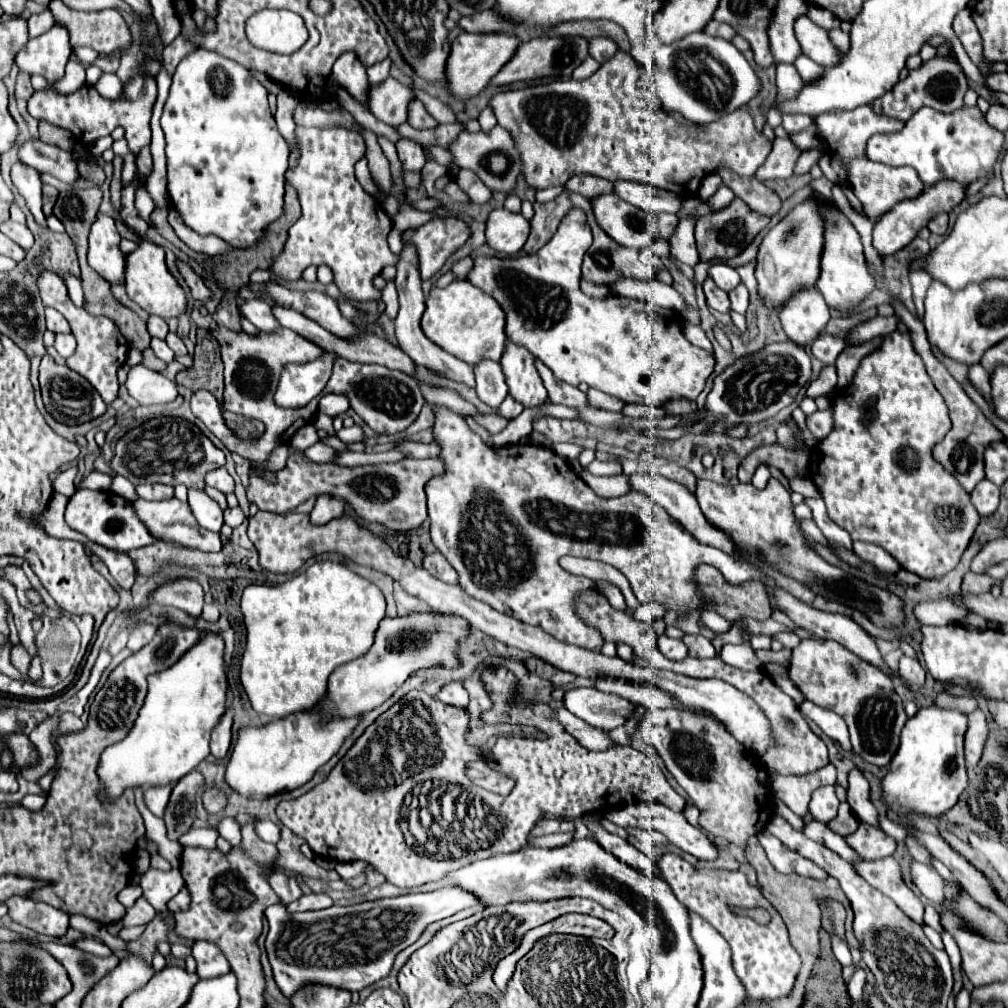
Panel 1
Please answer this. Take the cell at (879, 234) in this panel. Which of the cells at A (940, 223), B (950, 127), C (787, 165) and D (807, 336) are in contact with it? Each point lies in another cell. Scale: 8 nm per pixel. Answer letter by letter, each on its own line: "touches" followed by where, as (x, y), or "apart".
A: touches (936, 215)
B: touches (946, 180)
C: apart
D: apart

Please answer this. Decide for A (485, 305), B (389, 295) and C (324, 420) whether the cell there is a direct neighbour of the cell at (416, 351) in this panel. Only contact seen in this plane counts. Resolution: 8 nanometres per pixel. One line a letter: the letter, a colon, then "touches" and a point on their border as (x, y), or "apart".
A: touches (437, 343)
B: touches (398, 299)
C: apart

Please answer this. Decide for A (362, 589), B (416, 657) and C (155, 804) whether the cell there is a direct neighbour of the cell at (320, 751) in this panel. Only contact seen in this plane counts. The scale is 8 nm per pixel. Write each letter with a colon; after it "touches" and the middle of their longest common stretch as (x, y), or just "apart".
A: touches (292, 713)
B: touches (347, 717)
C: apart

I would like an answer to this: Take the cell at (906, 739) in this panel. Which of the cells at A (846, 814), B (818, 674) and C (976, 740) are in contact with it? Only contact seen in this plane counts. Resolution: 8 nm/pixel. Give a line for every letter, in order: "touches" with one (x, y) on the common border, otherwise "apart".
A: apart
B: touches (899, 742)
C: touches (963, 742)

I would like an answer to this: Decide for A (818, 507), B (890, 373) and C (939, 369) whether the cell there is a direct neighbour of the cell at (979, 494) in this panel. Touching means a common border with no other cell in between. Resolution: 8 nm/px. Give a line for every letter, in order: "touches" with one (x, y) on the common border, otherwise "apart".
A: apart
B: touches (974, 505)
C: touches (976, 485)

